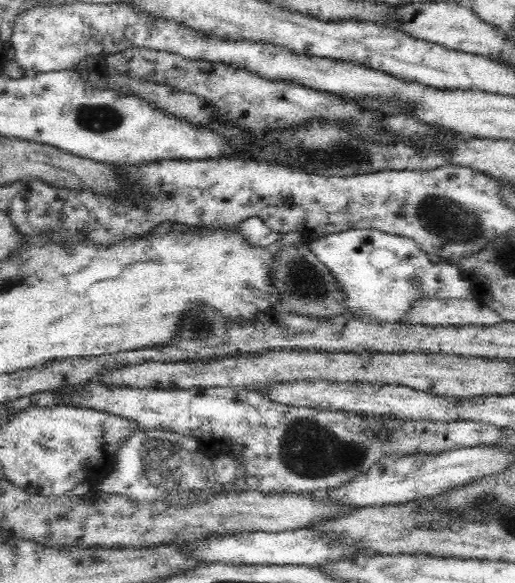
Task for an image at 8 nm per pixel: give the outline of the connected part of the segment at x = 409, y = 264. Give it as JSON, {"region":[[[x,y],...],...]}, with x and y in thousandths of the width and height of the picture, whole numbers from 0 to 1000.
{"region":[[[668,395],[602,415],[604,429],[672,494],[672,525],[691,545],[722,544],[740,552],[775,554],[812,508],[907,511],[918,489],[897,463],[856,441],[827,437],[790,407],[738,395]]]}

